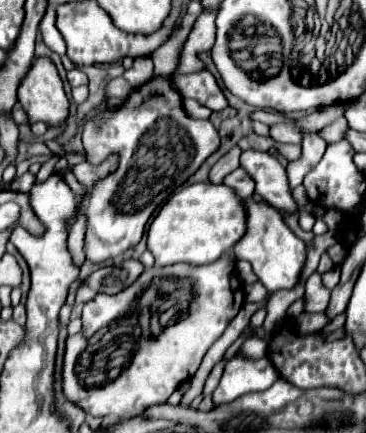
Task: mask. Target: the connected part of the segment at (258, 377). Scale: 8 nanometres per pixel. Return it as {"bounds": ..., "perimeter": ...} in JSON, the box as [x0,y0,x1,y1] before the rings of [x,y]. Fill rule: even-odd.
{"bounds":[213,353,279,405],"perimeter":[[[235,353],[235,357],[227,361],[223,377],[213,391],[213,403],[221,405],[243,393],[265,391],[277,377],[279,375],[269,359],[247,359],[241,353]]]}

